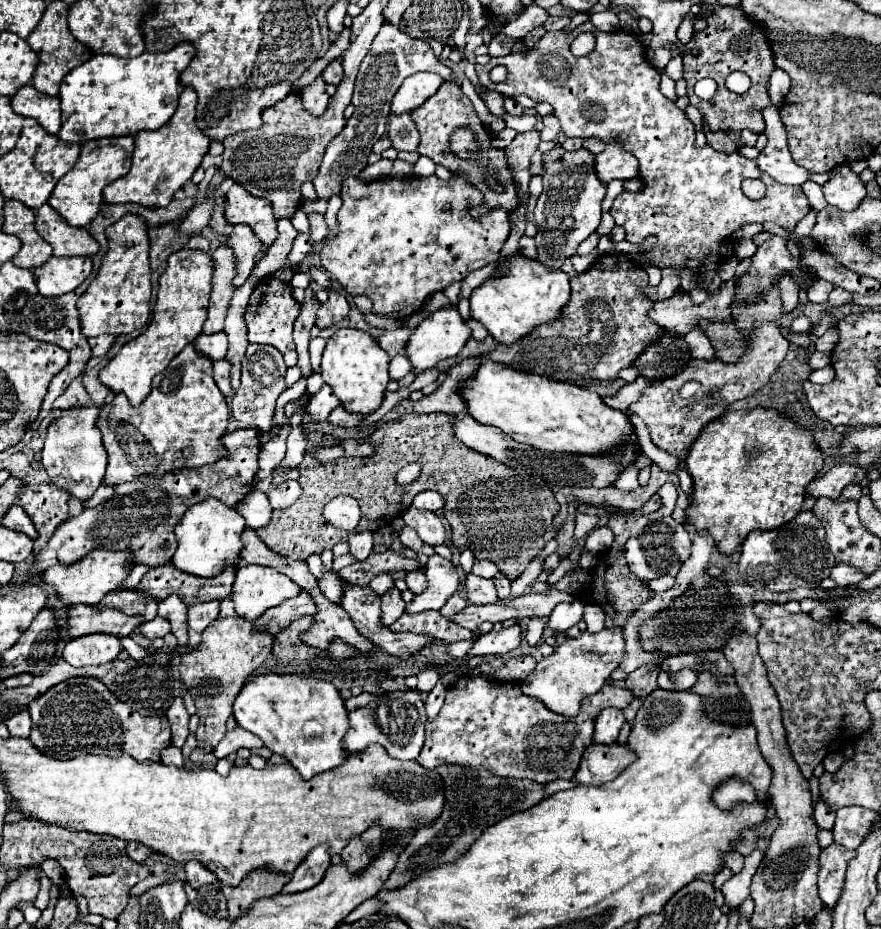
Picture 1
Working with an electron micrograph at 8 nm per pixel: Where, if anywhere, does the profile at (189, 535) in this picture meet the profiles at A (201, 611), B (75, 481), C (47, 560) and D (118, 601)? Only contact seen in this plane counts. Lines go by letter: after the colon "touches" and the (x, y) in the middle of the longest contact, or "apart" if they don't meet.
A: apart
B: apart
C: touches (186, 511)
D: apart

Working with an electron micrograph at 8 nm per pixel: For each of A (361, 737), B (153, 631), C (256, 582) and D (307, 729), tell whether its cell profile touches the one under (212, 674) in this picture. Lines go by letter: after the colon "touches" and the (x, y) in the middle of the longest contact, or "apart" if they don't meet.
A: apart
B: apart
C: touches (238, 614)
D: touches (238, 692)

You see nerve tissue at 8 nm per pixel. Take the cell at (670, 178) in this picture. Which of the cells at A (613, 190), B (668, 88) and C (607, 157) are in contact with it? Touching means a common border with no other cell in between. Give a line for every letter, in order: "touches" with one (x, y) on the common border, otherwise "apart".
A: touches (614, 200)
B: touches (662, 92)
C: touches (628, 152)

